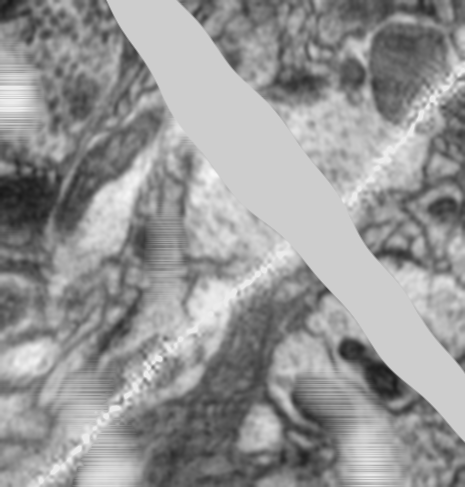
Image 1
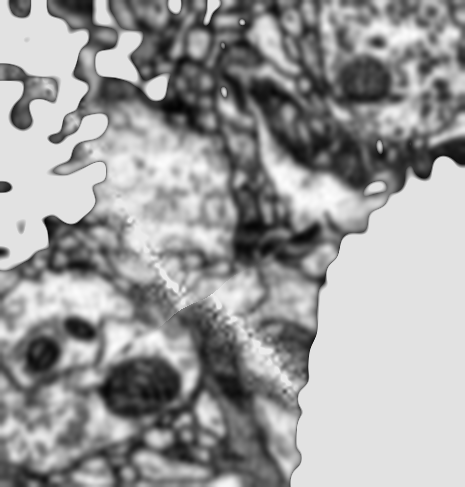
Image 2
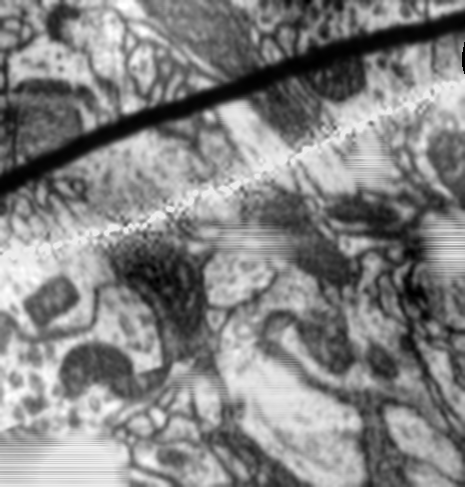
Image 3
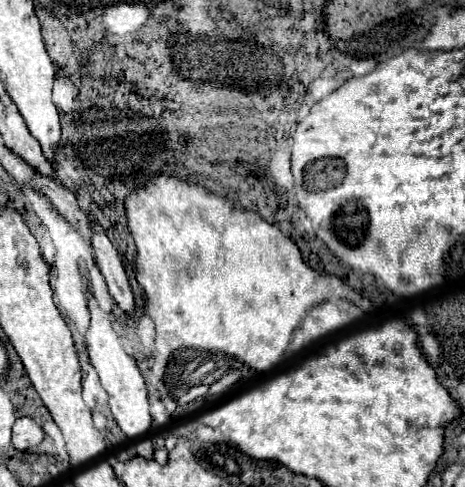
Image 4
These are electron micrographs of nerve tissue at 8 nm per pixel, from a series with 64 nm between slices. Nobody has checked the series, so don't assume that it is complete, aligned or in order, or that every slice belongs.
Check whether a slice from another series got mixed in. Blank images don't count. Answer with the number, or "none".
4

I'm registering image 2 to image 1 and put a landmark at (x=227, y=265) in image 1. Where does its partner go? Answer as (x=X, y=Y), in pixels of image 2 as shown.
(x=206, y=264)

